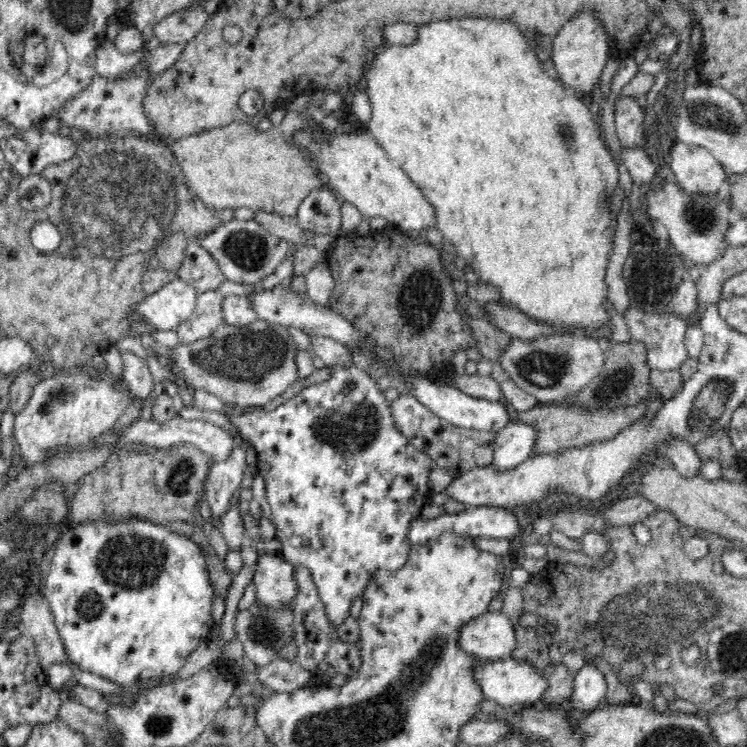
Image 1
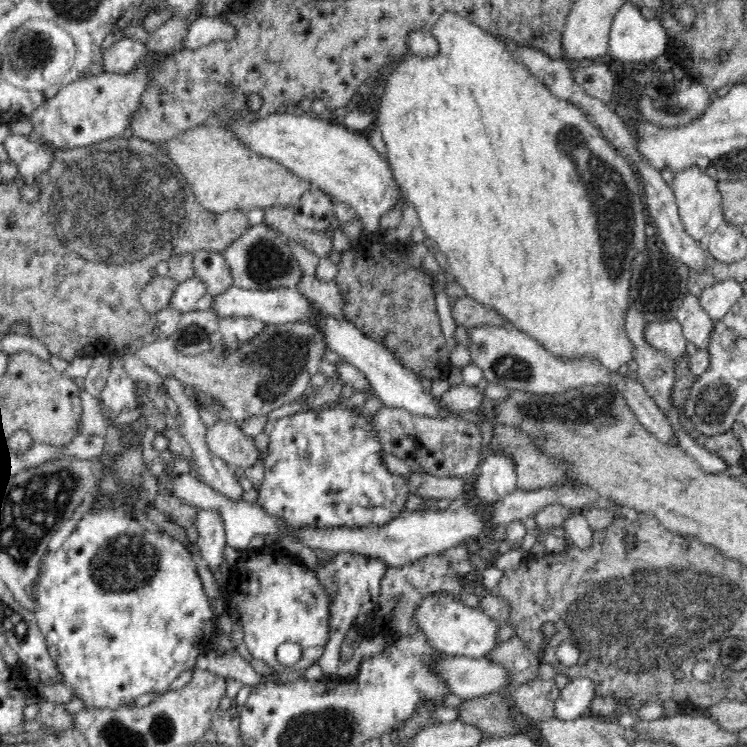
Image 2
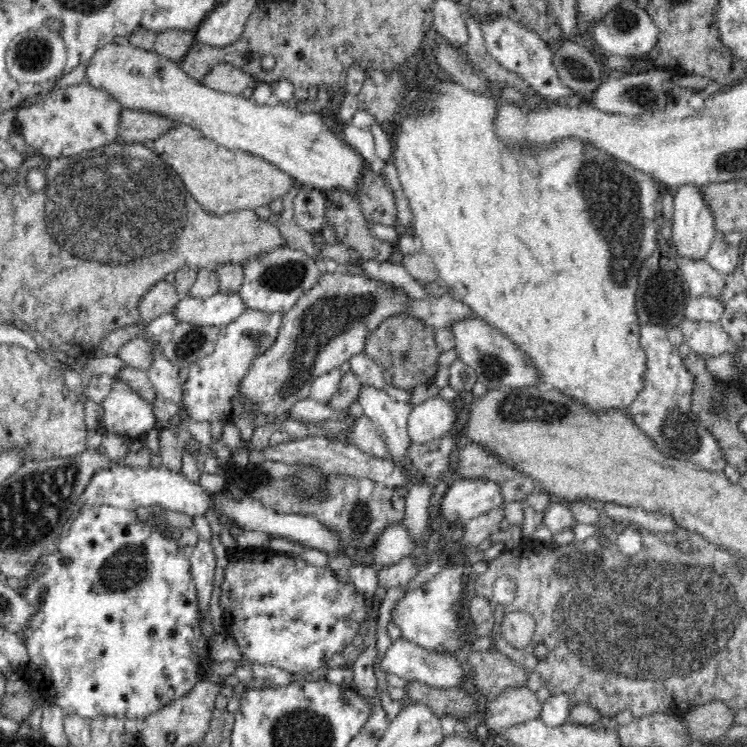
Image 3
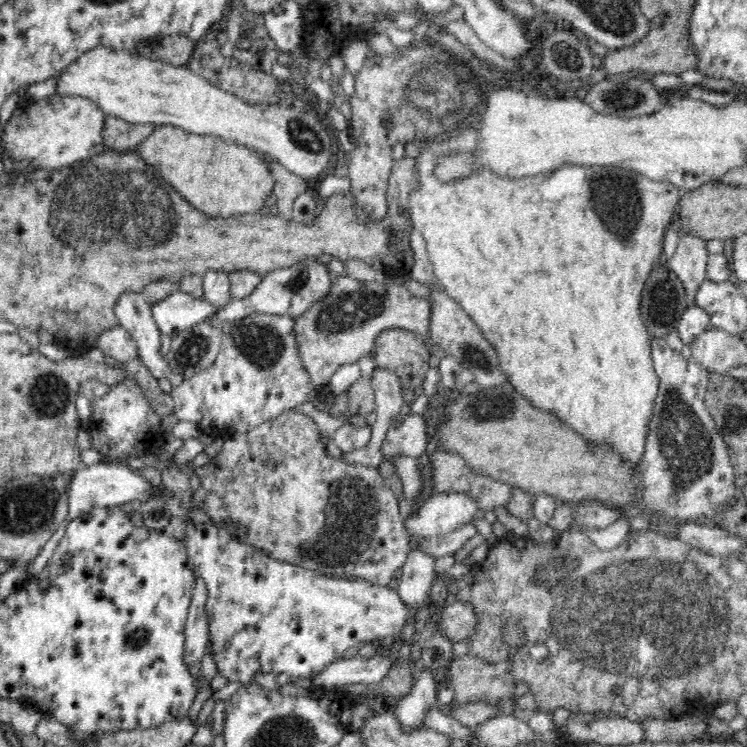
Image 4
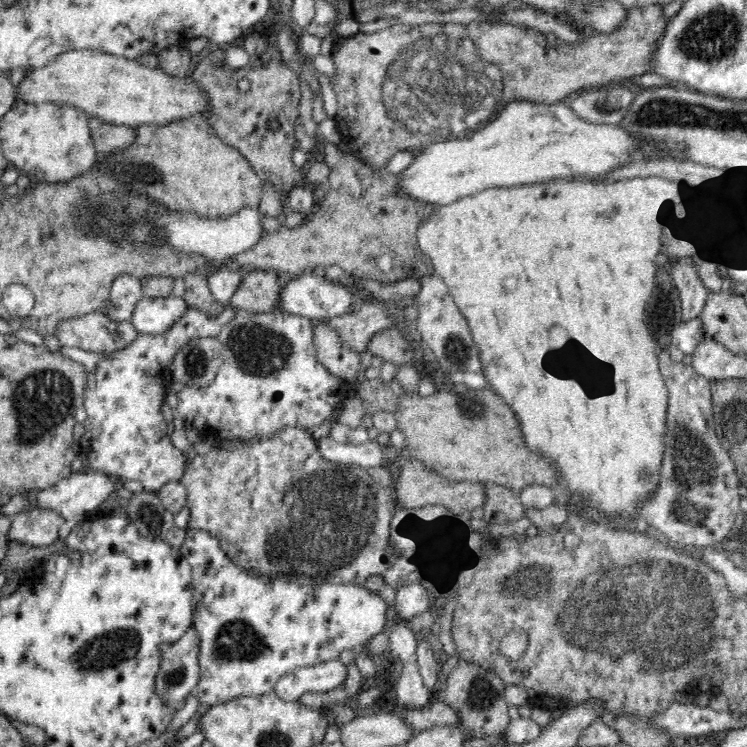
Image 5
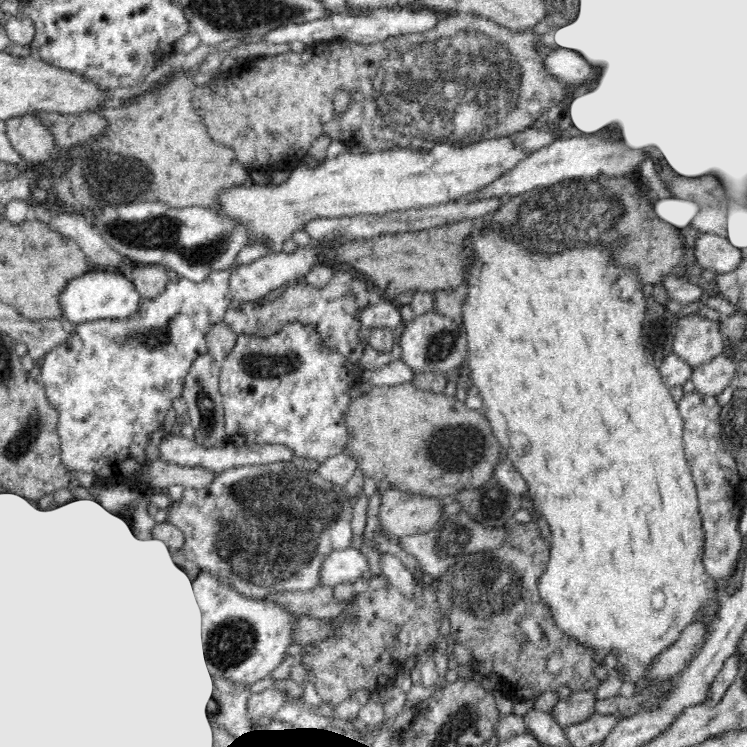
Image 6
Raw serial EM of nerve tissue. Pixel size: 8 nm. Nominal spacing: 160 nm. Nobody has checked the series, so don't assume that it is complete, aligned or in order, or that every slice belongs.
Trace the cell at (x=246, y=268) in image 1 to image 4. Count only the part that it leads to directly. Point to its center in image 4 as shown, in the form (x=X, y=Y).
(x=290, y=291)

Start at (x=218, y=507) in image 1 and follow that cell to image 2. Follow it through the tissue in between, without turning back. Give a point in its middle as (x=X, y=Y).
(x=212, y=539)

